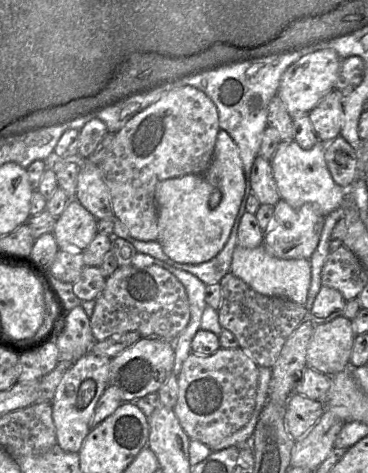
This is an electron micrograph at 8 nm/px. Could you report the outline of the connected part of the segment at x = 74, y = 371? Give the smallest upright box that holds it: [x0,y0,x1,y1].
[52,351,110,453]

